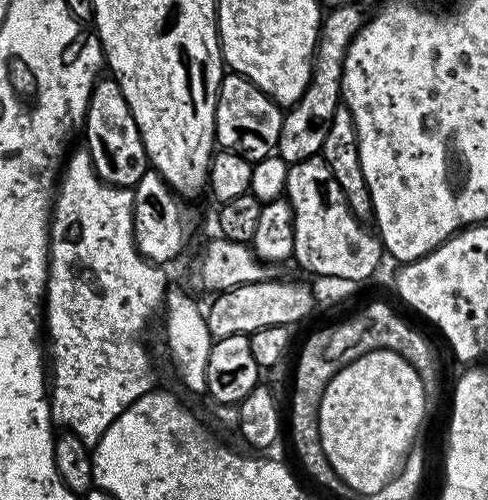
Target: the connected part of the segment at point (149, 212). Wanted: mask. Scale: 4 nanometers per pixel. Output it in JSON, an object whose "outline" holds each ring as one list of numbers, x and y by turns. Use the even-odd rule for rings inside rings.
{"outline":[[145,171,133,192,133,236,141,254,151,263,166,265,185,247,193,235,193,215,186,204,161,180,161,174]]}

